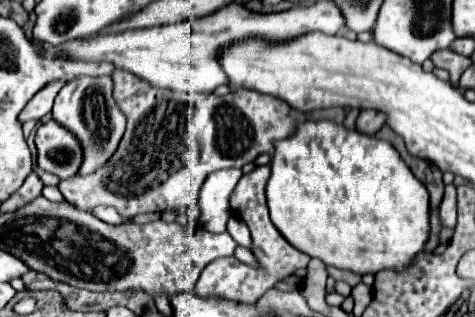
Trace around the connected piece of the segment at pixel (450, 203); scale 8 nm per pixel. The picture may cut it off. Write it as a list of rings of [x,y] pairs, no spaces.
[[[453,184],[445,186],[445,198],[443,198],[443,202],[441,202],[439,214],[441,214],[443,226],[453,228],[455,218],[457,218],[457,196],[455,196],[455,186],[453,186]]]

